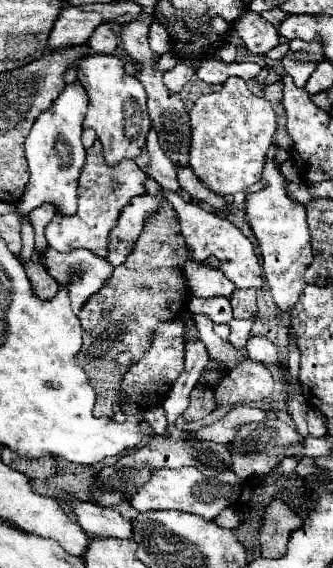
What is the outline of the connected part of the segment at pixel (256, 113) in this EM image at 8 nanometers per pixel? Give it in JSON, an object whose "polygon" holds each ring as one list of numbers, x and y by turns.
{"polygon":[[232,76,224,82,222,92,212,92,212,94,200,96,198,104,194,104,188,114,190,114,190,128,192,128,190,166,196,172,196,176,200,180,204,180,204,184,208,184,208,188,230,198,236,192,242,192,260,180,266,152,268,152,270,144,274,142,274,132,276,132,276,112,274,112,272,104,268,104,266,98,256,96,242,78]]}

